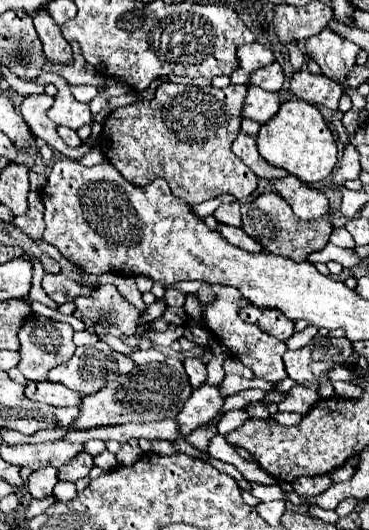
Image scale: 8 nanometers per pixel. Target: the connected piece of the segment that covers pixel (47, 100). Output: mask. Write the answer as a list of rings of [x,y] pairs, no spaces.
[[[46,93],[28,95],[28,97],[24,97],[24,101],[22,101],[22,105],[20,105],[20,115],[24,117],[24,121],[28,123],[30,131],[32,131],[38,139],[46,141],[52,149],[58,149],[64,157],[68,157],[68,159],[72,159],[72,161],[78,161],[78,159],[84,157],[92,147],[84,141],[82,147],[72,149],[72,147],[68,147],[68,145],[60,139],[60,135],[56,133],[56,125],[50,123],[50,119],[48,119],[48,115],[46,115],[46,111],[50,109],[52,103],[54,103],[54,97],[46,95]]]

